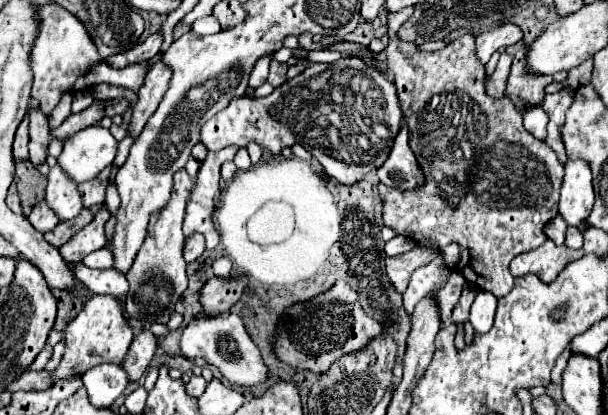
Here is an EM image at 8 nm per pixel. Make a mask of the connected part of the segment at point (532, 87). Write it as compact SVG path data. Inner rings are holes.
M520 44L520 50L516 52L512 62L512 72L506 88L506 94L512 98L516 108L528 104L540 104L544 98L544 86L552 82L552 76L528 74L524 66L524 50L528 50L528 44Z

